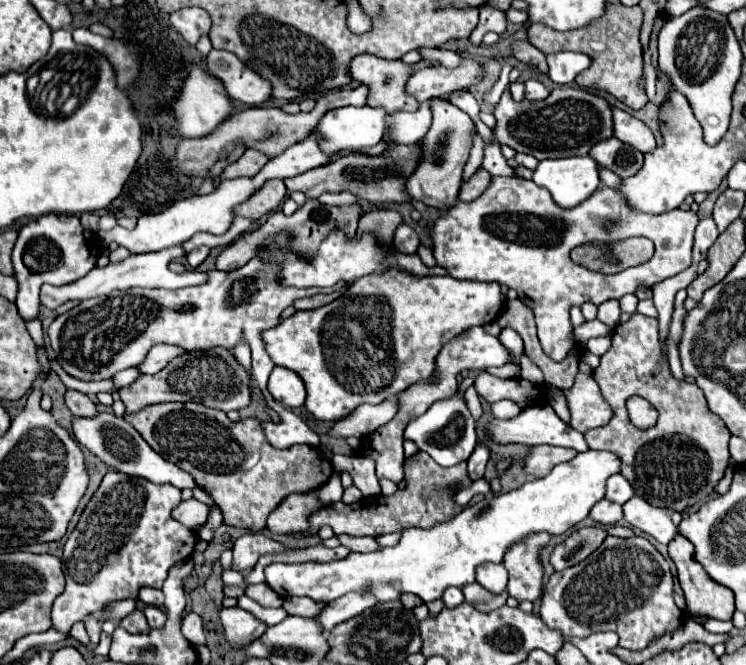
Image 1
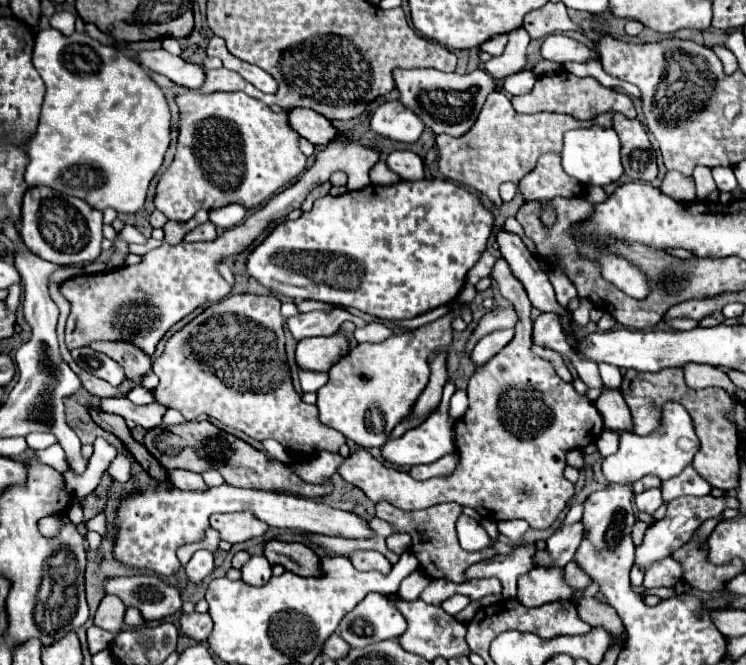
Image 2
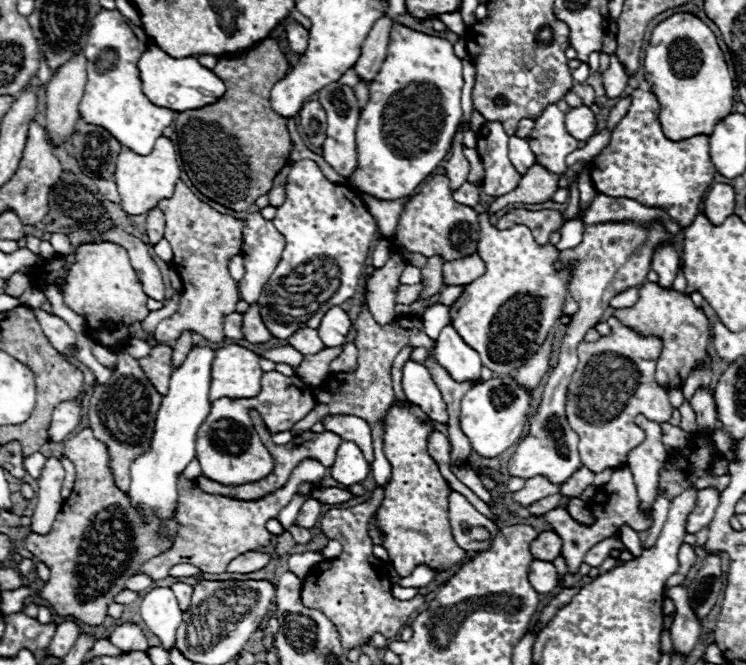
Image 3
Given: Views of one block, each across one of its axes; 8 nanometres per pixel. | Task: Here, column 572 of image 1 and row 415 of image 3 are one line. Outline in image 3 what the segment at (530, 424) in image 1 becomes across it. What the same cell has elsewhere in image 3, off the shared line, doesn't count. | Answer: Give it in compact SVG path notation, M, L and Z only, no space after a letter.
M408 360L402 370L402 388L410 402L418 404L434 422L448 424L448 406L422 362Z

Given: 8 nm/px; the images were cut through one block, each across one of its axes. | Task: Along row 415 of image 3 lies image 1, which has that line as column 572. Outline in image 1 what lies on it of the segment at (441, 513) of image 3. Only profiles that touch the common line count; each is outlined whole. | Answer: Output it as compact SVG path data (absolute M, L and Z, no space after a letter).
M578 374L576 382L570 390L564 392L568 400L568 408L572 414L572 426L578 432L586 432L596 426L604 426L610 420L610 406L602 398L598 384L588 374Z

